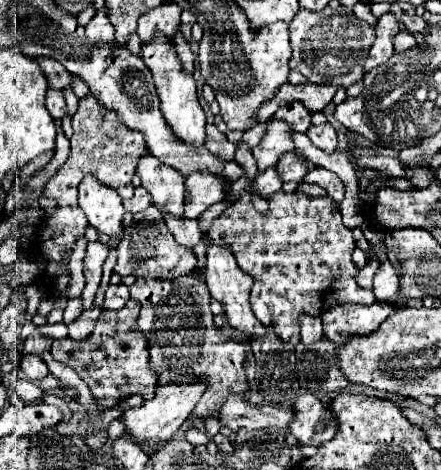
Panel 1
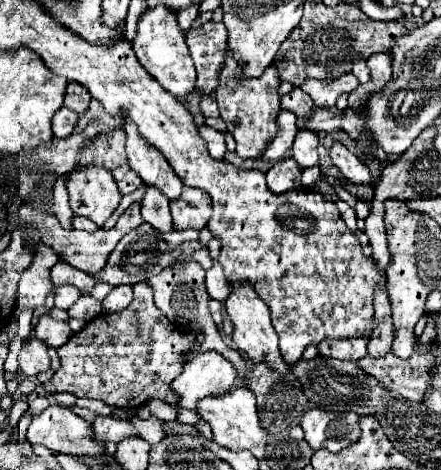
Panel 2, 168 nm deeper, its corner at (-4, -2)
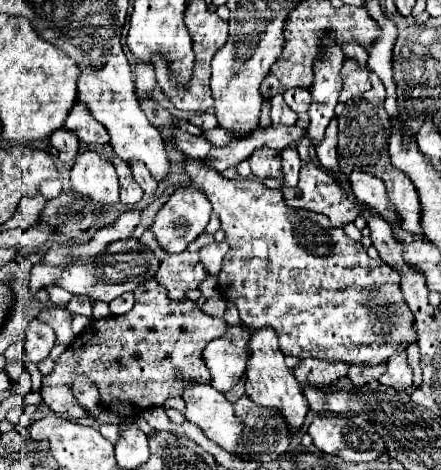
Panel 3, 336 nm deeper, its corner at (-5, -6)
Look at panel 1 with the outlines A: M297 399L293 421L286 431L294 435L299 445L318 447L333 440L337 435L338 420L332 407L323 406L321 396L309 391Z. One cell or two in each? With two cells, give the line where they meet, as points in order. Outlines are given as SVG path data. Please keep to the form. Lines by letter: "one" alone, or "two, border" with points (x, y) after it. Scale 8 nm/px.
A: one

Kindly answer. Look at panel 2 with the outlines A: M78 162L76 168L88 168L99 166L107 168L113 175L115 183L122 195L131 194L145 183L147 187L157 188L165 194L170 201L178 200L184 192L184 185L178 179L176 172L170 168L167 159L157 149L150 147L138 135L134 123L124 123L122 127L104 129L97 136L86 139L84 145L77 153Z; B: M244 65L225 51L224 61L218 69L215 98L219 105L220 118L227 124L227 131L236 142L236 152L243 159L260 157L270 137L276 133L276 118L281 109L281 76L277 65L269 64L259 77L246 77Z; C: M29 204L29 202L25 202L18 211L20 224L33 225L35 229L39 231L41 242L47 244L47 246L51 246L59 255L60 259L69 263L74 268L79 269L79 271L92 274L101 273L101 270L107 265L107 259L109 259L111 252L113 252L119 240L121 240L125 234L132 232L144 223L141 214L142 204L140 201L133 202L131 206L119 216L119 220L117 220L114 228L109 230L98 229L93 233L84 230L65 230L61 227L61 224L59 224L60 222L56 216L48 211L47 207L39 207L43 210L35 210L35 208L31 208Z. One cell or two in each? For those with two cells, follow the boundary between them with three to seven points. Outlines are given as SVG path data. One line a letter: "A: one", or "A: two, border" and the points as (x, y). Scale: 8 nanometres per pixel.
A: two, border (122, 126), (122, 130), (126, 134), (125, 151), (128, 165), (143, 182)
B: one
C: one

